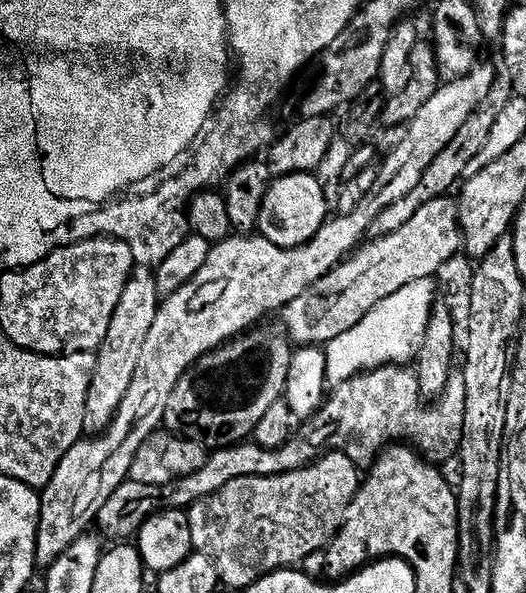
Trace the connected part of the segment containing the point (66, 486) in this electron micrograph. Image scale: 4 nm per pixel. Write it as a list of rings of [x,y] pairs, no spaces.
[[[478,64],[473,67],[473,71],[465,78],[460,78],[454,82],[441,84],[438,90],[432,96],[431,100],[413,119],[411,119],[404,127],[405,135],[401,138],[401,143],[390,152],[385,158],[385,163],[379,166],[377,170],[377,179],[375,180],[375,188],[371,188],[371,192],[367,192],[367,196],[363,196],[362,202],[351,212],[346,214],[338,213],[336,216],[330,217],[326,221],[323,228],[319,228],[317,235],[305,246],[296,246],[294,250],[287,248],[279,248],[275,244],[271,244],[271,240],[260,236],[230,236],[224,242],[218,242],[210,249],[207,256],[207,264],[203,264],[203,268],[199,268],[199,272],[195,272],[195,276],[191,280],[187,280],[187,284],[183,284],[183,288],[179,288],[179,292],[168,295],[158,305],[157,315],[155,316],[155,324],[151,324],[151,332],[147,332],[147,340],[143,340],[143,352],[139,355],[139,364],[135,368],[135,376],[131,376],[131,388],[127,388],[127,396],[123,396],[123,404],[121,411],[115,416],[115,420],[109,429],[103,434],[86,437],[80,442],[76,442],[71,448],[71,452],[67,452],[67,456],[63,456],[63,460],[59,464],[59,468],[55,468],[55,476],[51,476],[51,480],[45,485],[44,490],[40,491],[41,495],[41,519],[39,520],[39,528],[37,529],[37,565],[41,568],[48,568],[51,564],[55,564],[55,560],[59,560],[59,556],[63,556],[63,552],[67,552],[67,548],[71,548],[71,544],[75,544],[75,540],[79,540],[81,535],[86,533],[96,523],[97,513],[103,508],[103,504],[107,504],[107,500],[111,500],[111,492],[115,492],[115,488],[122,486],[129,478],[129,469],[135,460],[135,452],[139,452],[139,448],[143,448],[143,444],[151,435],[158,433],[162,429],[165,420],[165,409],[167,408],[167,400],[171,400],[171,392],[175,392],[175,384],[179,384],[179,380],[189,372],[189,367],[193,366],[204,354],[210,350],[215,350],[219,346],[224,346],[226,342],[236,339],[238,336],[246,333],[250,328],[256,327],[260,318],[265,318],[268,314],[276,315],[284,310],[287,304],[291,304],[291,300],[295,300],[295,296],[303,296],[303,292],[307,292],[307,288],[311,288],[311,284],[315,284],[319,280],[323,280],[323,276],[327,276],[336,266],[341,265],[350,254],[354,253],[366,241],[371,224],[375,220],[375,216],[379,216],[379,212],[383,212],[385,208],[391,208],[391,204],[395,204],[395,200],[401,200],[403,196],[407,196],[407,192],[411,192],[411,188],[415,188],[415,184],[423,178],[423,172],[427,172],[427,168],[431,168],[431,164],[435,164],[435,156],[439,156],[439,152],[443,152],[443,148],[447,148],[447,144],[451,144],[451,140],[455,140],[459,128],[463,128],[463,124],[467,124],[469,117],[480,108],[481,103],[489,96],[490,90],[494,89],[493,70],[484,64]]]

